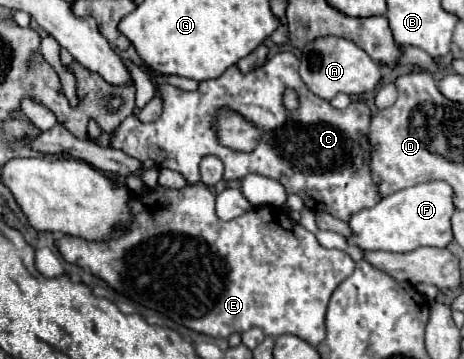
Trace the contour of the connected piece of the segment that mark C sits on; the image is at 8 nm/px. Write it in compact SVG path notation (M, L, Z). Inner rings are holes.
M281 51L269 57L263 67L249 73L241 73L233 65L221 77L201 81L197 91L181 91L169 83L159 83L157 93L163 101L161 117L155 123L141 123L135 115L127 117L117 137L113 137L113 147L139 161L151 159L157 167L179 171L187 183L199 183L201 157L215 155L225 165L227 181L239 181L249 173L257 173L279 181L287 193L299 195L311 211L327 211L337 219L349 221L349 213L357 213L357 209L367 209L381 201L369 173L371 143L367 131L371 111L361 101L353 101L345 109L335 109L329 101L309 93L297 73L297 61L291 51ZM285 89L299 93L299 109L289 111L283 107L281 97ZM227 105L257 123L263 131L263 139L255 151L239 153L217 141L213 133L213 113L217 107Z

